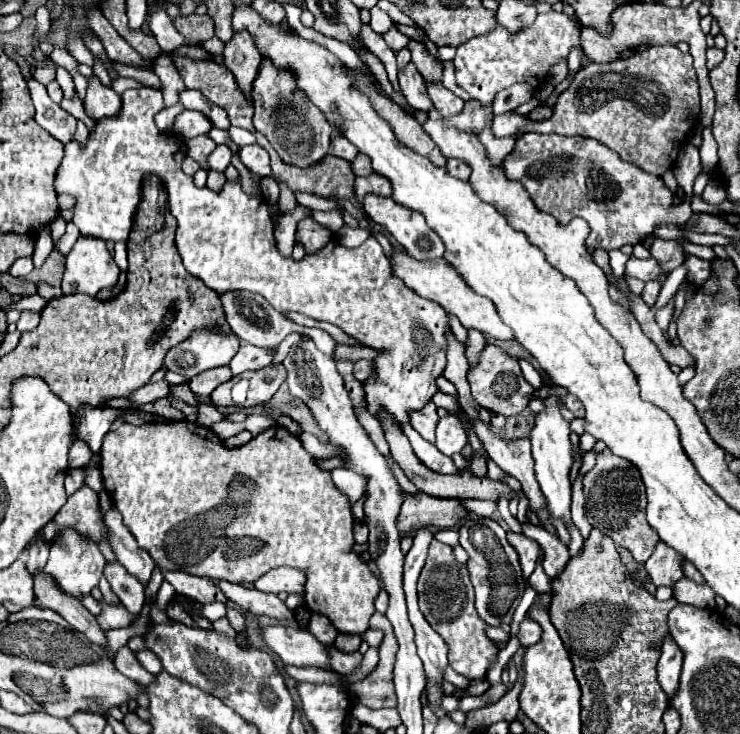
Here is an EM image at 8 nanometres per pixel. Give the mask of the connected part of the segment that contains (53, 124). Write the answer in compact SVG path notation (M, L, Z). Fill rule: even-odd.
M31 78L27 86L36 106L36 122L58 142L68 144L76 132L76 118L50 100L44 85Z

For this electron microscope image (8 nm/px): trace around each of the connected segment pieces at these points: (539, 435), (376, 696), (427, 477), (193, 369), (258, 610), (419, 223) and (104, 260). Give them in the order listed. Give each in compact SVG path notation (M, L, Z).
M546 398L544 400L546 408L536 414L534 428L530 430L530 442L532 442L532 458L536 462L534 464L536 480L540 484L544 498L546 498L550 514L568 524L568 530L570 530L570 536L572 536L570 556L574 556L574 554L582 552L584 540L582 540L578 528L570 520L570 480L568 480L568 474L570 474L570 468L572 468L572 444L568 440L570 424L560 414L560 402L562 402L560 398Z
M374 612L370 618L370 628L384 632L384 640L378 648L380 660L374 672L370 672L364 680L352 686L352 698L372 709L396 707L398 700L392 682L392 666L394 666L394 654L398 652L398 642L384 614Z
M386 426L384 432L386 432L386 440L390 444L390 450L392 450L392 456L394 456L396 464L404 470L404 474L410 478L410 482L414 482L416 488L420 492L428 494L428 496L436 498L460 498L460 500L466 500L466 498L480 498L480 500L500 500L500 498L512 500L512 498L518 498L518 494L508 484L496 482L496 480L490 480L490 478L476 478L476 476L472 476L466 470L460 470L458 474L450 474L450 476L434 474L432 470L426 470L426 466L422 466L422 462L418 462L418 458L410 450L410 442L406 442L406 436L398 430L398 426Z
M202 328L192 332L190 338L186 338L182 344L174 346L166 354L164 364L168 370L190 378L210 368L228 366L238 352L238 346L240 340L234 334Z
M216 580L216 586L224 592L224 596L244 610L256 616L270 616L270 618L294 618L294 612L286 608L276 594L264 594L254 588L244 588L240 584L230 584L226 580Z
M374 194L366 198L364 210L370 220L384 226L412 258L430 260L442 256L442 240L426 226L422 214L398 206L392 198L378 198Z
M78 238L72 252L66 256L62 292L96 296L100 290L116 286L118 276L120 268L114 266L106 242L98 242L98 238Z

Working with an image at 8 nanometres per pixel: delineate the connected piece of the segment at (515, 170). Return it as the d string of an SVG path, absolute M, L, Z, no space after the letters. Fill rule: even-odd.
M528 132L516 138L514 150L504 158L504 174L522 182L538 210L568 224L580 216L590 224L586 248L614 250L624 244L640 244L658 224L682 226L693 211L681 203L674 205L674 194L664 186L662 178L642 174L638 166L622 162L606 146L582 136L558 136Z

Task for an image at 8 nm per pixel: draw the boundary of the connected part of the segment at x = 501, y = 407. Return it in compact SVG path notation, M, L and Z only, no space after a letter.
M486 346L486 350L480 356L480 364L476 368L470 368L468 382L472 388L474 400L482 408L486 408L494 414L502 414L502 416L520 414L528 406L528 402L532 400L532 392L534 392L534 388L524 380L518 360L508 356L498 346Z

